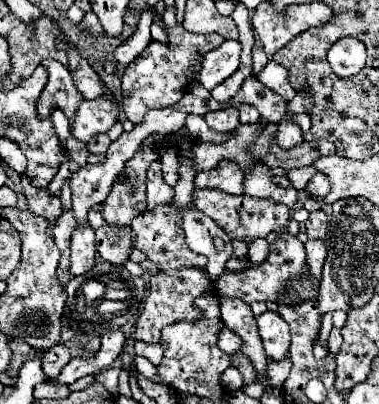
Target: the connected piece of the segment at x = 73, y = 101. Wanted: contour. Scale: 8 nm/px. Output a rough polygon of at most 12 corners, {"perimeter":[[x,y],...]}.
{"perimeter":[[43,59],[49,79],[37,103],[38,115],[59,107],[71,121],[83,97],[69,69]]}

